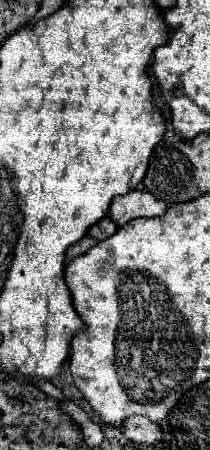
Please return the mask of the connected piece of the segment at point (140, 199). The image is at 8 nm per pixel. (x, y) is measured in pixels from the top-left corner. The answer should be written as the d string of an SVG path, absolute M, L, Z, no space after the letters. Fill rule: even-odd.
M132 190L124 196L116 196L110 204L110 218L118 222L118 226L142 218L142 216L162 216L168 210L168 206L154 198L148 190Z

